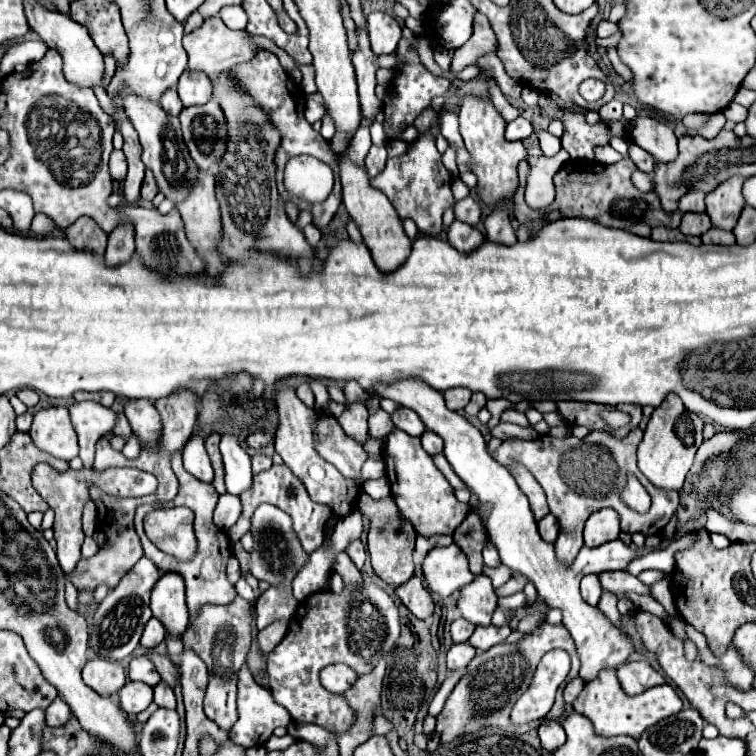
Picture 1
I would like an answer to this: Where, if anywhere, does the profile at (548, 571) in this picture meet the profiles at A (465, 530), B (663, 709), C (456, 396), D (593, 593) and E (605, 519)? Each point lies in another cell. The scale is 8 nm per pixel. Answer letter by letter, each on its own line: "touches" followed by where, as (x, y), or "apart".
A: touches (485, 529)
B: touches (598, 673)
C: touches (445, 404)
D: touches (580, 590)
E: touches (600, 544)

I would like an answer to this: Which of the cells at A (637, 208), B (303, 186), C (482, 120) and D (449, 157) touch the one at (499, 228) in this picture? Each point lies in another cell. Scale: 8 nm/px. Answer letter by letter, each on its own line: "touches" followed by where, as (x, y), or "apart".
A: touches (511, 208)
B: apart
C: touches (501, 201)
D: apart

